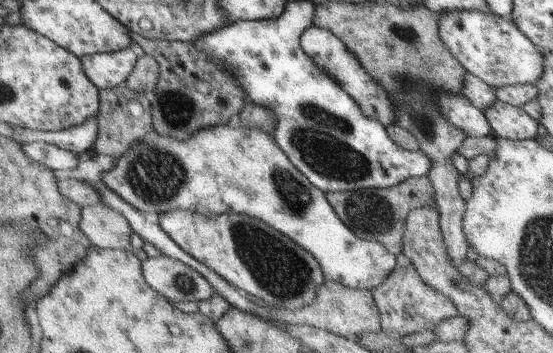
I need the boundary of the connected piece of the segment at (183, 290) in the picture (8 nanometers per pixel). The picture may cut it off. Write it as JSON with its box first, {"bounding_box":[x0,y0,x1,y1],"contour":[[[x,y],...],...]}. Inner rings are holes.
{"bounding_box":[143,255,213,302],"contour":[[[167,255],[143,262],[144,279],[173,302],[199,302],[213,294],[213,284],[193,267]]]}

